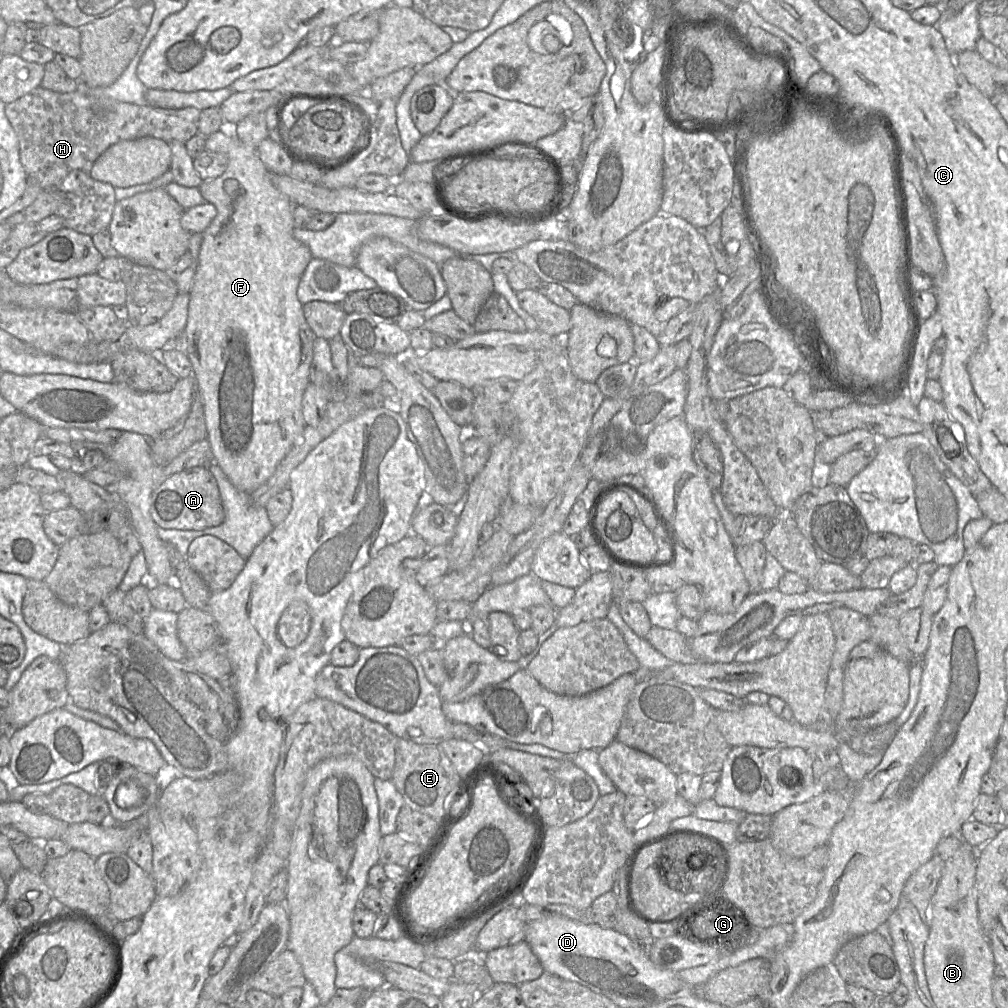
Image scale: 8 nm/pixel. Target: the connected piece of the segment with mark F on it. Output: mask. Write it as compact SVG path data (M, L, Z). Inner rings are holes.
M226 125L221 130L205 138L206 151L224 153L229 157L226 171L218 178L205 180L199 190L207 203L213 204L217 215L203 231L202 243L197 262L197 270L190 290L187 324L183 331L183 351L187 354L192 367L192 377L196 384L196 393L203 406L207 438L212 451L212 462L216 463L238 489L252 494L275 472L278 464L290 449L300 440L306 423L302 413L302 399L310 383L309 373L313 359L313 343L317 337L310 329L303 313L303 304L297 298L297 288L308 263L313 258L309 248L298 241L294 235L294 205L272 183L271 173L261 161L257 149L244 145L236 137L236 126Z

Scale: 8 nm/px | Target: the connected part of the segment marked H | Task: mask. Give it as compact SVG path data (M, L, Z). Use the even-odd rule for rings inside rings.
M39 86L6 104L5 114L18 138L26 187L29 184L51 190L57 189L72 170L89 173L100 155L118 142L154 137L185 144L199 134L201 110L194 107L166 109L137 105L106 96L89 96L78 90L59 93Z

